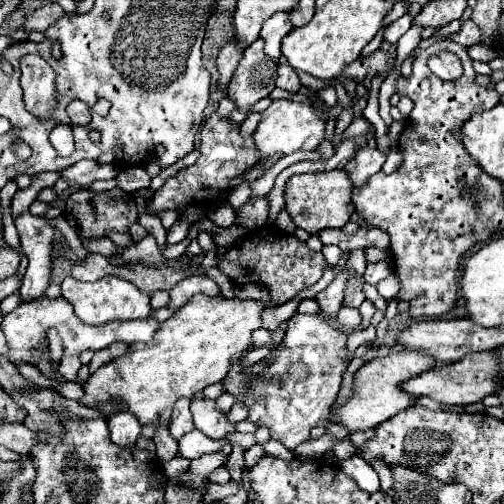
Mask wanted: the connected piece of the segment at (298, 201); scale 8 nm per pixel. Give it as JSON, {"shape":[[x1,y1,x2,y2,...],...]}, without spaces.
{"shape":[[331,170,331,172,313,172,313,174,295,174,287,180,285,186,285,210,293,218,297,228,303,228,309,234,317,234,327,228,341,228,351,220,355,212,351,200,353,184,345,170]]}

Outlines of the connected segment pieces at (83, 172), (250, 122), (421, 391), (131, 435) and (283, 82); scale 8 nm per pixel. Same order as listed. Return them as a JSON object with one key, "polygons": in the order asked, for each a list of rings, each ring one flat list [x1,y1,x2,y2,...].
{"polygons":[[[81,160,61,172,61,176,69,182,69,186,87,188,95,180,111,180,117,176,115,164,97,164,93,160]],[[251,112,251,114,245,118,245,122,239,126,239,130,241,130,241,136,251,136,251,134,253,134,253,130,257,128,259,120,261,120,261,114,257,114,257,112]],[[477,352,477,354,467,354,459,362,443,364,425,370,423,374,403,382,403,392,411,396,429,396,439,404,471,404,471,402,481,402,485,396,495,394,497,390,497,356,493,352]],[[117,412,109,416,109,432,111,440,119,446,135,446,139,434,141,434,141,424,131,412]],[[279,64,279,68,277,68,275,84,277,84,277,88,281,88,289,94,297,94,299,88,301,88,301,82,299,82,295,70,291,66,283,66,283,64]]]}

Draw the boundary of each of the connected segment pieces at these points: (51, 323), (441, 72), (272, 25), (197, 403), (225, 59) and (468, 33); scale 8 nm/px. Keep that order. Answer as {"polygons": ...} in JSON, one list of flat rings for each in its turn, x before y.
{"polygons":[[[45,296,45,298,41,298,41,302,19,304,11,314,3,316,1,330,5,332,5,338,7,338,9,360,13,364,35,366,43,358,35,350,39,346,47,344,47,330,51,330,51,328,55,328,57,334,61,336,65,356,81,356,85,350,97,352,97,350,109,346,115,340,123,340,127,344,131,344,131,342,149,342,149,338,153,338,153,334,157,332,159,322,153,320,153,318,147,318,147,320,137,320,137,322,109,322,105,326,85,326,73,314,73,306,69,306,69,302,65,302,65,298]],[[437,52,429,58,427,66,441,80,457,80,461,76,461,60,453,52]],[[277,12,273,14,265,24,263,24,263,30,261,30,261,38,265,40,265,56,269,56,273,62,279,62,281,58,281,38,285,34,291,32,291,22,289,22,289,16,285,12]],[[195,398,191,402,191,414,193,414,195,428,213,440,221,440,225,434,235,430,235,424,231,424,225,418,225,414,215,410,215,400,197,400]],[[229,42,217,56,217,68,219,68,219,82,217,82,217,88,219,90,225,90,239,60,241,60,243,52,237,48,237,42]],[[465,20,465,22,461,24,461,30,459,30,457,34,451,34,449,40,457,42,457,44,461,44,461,46,465,46,465,48,469,48,469,46,473,46,473,44,479,44,479,42,481,42,479,26,473,24,471,20]]]}

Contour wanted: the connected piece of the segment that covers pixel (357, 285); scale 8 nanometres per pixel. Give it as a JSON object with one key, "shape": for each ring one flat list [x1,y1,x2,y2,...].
{"shape":[[351,276,347,280,347,288,345,288,345,300,343,300,343,306,349,306,349,308,359,308,361,302,365,300,365,294,363,294,363,276]]}

